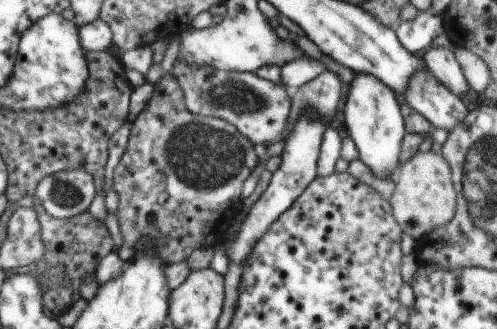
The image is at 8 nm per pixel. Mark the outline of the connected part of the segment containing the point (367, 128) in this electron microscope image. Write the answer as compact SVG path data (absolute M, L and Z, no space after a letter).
M354 73L346 87L339 111L341 128L351 138L360 159L374 176L392 178L399 164L400 140L404 136L402 116L392 89L384 86L383 81L368 73Z

